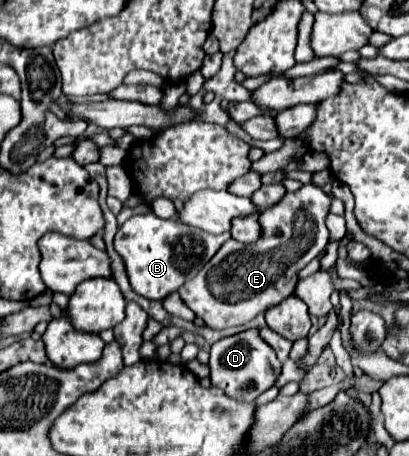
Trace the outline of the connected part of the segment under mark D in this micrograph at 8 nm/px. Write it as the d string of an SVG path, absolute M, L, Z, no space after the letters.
M259 328L243 330L239 334L227 336L211 346L211 384L225 390L231 398L245 398L253 402L261 392L271 388L281 372L281 362L277 360L275 350L261 338Z

